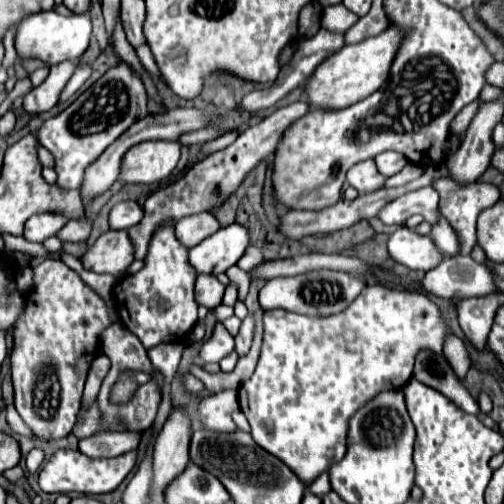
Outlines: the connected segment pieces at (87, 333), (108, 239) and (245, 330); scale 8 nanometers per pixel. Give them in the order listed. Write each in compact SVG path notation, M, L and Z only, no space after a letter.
M46 257L46 261L32 265L32 271L34 271L34 287L24 297L24 315L16 319L14 349L10 353L14 407L26 421L26 425L36 433L38 439L50 441L50 439L62 439L72 431L80 409L80 397L88 369L100 353L100 333L112 325L112 319L108 315L106 301L60 259Z
M126 231L102 233L96 243L80 257L86 271L110 273L114 277L120 277L132 259L132 241Z
M248 315L248 317L242 321L240 333L236 335L236 353L238 353L240 357L244 357L244 355L250 351L252 329L254 329L254 319L252 319L252 315Z

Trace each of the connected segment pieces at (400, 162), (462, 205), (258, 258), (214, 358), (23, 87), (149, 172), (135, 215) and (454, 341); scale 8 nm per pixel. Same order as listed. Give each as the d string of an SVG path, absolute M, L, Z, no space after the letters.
M384 151L380 155L376 155L376 165L378 165L378 171L384 175L384 177L392 177L396 175L406 163L408 159L404 155L398 155L396 151Z
M440 178L433 183L440 196L440 211L448 219L450 227L456 231L460 239L460 255L470 255L476 245L476 217L482 209L492 207L500 199L500 189L482 181L468 184L458 184L449 178Z
M248 247L246 251L244 251L244 255L238 259L238 267L240 269L244 269L244 271L250 271L252 267L256 267L258 263L262 263L264 259L262 259L262 253L260 253L260 249L256 249L256 247Z
M216 321L212 337L200 349L200 357L204 359L204 363L218 363L232 351L234 351L234 337L226 331L226 327L220 321Z
M22 79L22 81L18 81L18 83L16 83L16 87L12 89L12 93L10 93L10 95L8 95L8 99L6 99L8 107L10 107L10 103L12 103L16 97L20 97L20 95L26 95L30 89L32 89L32 83L30 83L30 79Z
M144 141L126 151L120 165L120 183L156 183L174 171L180 159L176 141Z
M124 201L124 203L116 203L110 209L108 223L110 223L110 229L130 229L142 219L142 215L144 211L136 201Z
M450 334L446 337L443 345L443 353L454 371L454 375L458 379L464 379L466 371L470 369L470 358L466 350L464 342L455 337L454 334Z

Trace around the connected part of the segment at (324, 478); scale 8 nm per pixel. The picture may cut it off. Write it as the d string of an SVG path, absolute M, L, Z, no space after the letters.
M324 471L324 473L308 487L308 491L312 491L312 493L318 495L318 497L326 495L330 489L332 489L332 487L330 487L330 483L328 483L328 471Z

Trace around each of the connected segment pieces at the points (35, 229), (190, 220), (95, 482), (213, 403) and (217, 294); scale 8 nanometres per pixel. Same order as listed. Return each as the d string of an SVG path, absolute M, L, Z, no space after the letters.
M52 211L36 213L36 215L32 215L32 219L28 219L28 223L24 227L24 239L42 243L48 237L54 237L56 231L60 231L60 227L64 227L64 223L68 223L68 219L64 219L64 215L52 215Z
M202 211L202 213L180 219L176 223L176 237L184 247L190 249L190 247L202 243L206 237L210 237L218 229L220 229L220 225L218 225L216 217L212 213Z
M58 449L40 471L40 487L46 493L72 493L72 491L92 493L92 495L110 493L124 481L124 477L132 471L134 463L136 463L136 451L128 451L124 455L110 459L90 459L80 451Z
M228 389L228 391L220 391L220 393L204 399L200 403L200 417L202 417L206 429L236 431L236 425L232 421L232 413L236 409L238 409L236 391Z
M198 275L196 287L194 287L194 297L198 305L204 305L208 309L220 305L224 295L224 285L212 277L212 275Z

